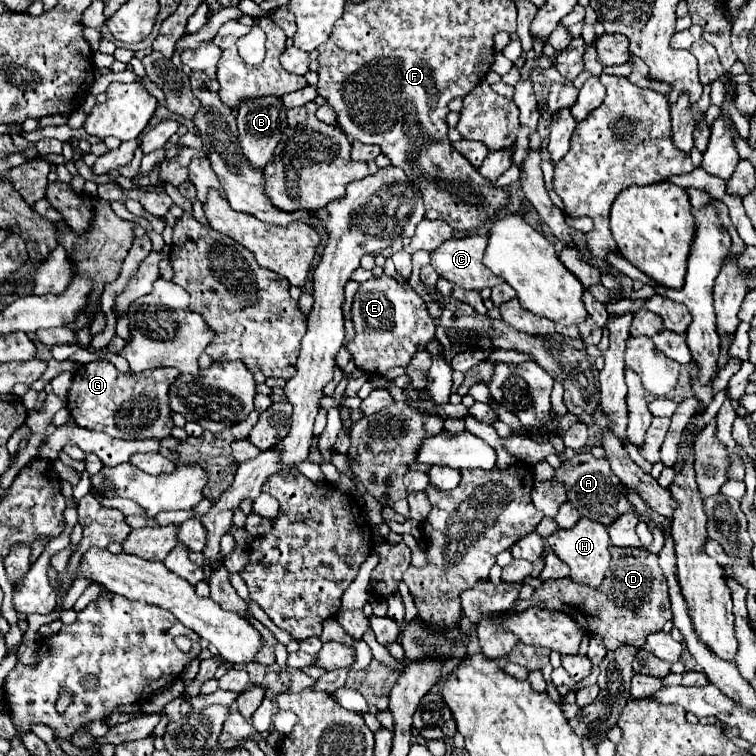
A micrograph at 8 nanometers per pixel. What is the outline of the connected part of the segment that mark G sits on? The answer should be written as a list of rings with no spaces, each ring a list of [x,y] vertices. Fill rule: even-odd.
[[[98,359],[76,369],[66,399],[68,411],[82,429],[104,431],[118,439],[162,439],[174,427],[172,411],[168,407],[168,387],[178,375],[178,369],[120,373],[110,361]]]

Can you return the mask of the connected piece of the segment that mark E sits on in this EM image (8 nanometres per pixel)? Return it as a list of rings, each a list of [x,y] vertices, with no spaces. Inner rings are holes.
[[[386,275],[370,279],[358,287],[352,317],[356,337],[348,343],[348,351],[356,367],[370,375],[384,375],[392,367],[406,367],[414,353],[426,349],[436,333],[434,319],[428,315],[424,301],[410,287],[402,287]]]

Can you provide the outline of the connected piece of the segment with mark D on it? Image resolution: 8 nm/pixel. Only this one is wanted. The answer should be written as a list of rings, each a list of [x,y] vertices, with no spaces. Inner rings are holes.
[[[612,545],[610,553],[610,567],[600,587],[590,589],[570,579],[544,581],[538,589],[534,589],[532,599],[518,599],[512,607],[512,613],[520,613],[534,607],[536,603],[542,603],[542,609],[566,613],[586,633],[600,635],[608,653],[622,645],[632,645],[640,649],[650,633],[658,633],[664,627],[664,623],[672,619],[666,577],[658,565],[658,555],[650,553],[644,547],[630,549]]]

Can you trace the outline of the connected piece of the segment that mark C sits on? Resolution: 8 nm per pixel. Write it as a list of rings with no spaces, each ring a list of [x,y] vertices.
[[[470,235],[462,239],[448,239],[432,253],[432,267],[440,277],[446,277],[462,289],[484,289],[502,283],[502,277],[494,275],[482,265],[486,249],[486,237]]]

